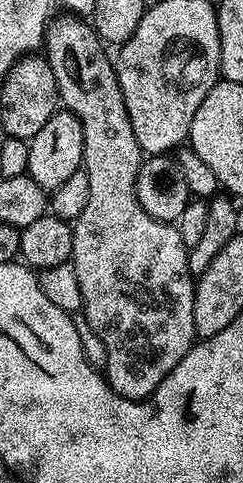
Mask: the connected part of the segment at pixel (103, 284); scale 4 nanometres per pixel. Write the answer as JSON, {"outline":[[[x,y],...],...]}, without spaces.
{"outline":[[[67,16],[68,18],[56,18],[47,23],[44,32],[43,53],[48,59],[50,68],[54,72],[56,81],[56,93],[63,109],[69,110],[82,124],[82,140],[84,141],[84,161],[82,169],[90,180],[90,196],[86,200],[86,208],[82,208],[82,216],[78,216],[72,226],[72,257],[70,259],[74,272],[78,276],[78,288],[82,292],[82,316],[90,324],[90,328],[98,334],[98,340],[102,340],[102,348],[106,348],[106,364],[102,367],[106,375],[108,385],[115,394],[121,394],[124,398],[143,400],[148,398],[162,384],[162,380],[168,375],[181,360],[188,355],[197,341],[198,335],[194,328],[194,282],[188,273],[189,247],[182,244],[182,236],[178,233],[175,225],[167,222],[159,222],[151,218],[140,207],[136,200],[136,177],[142,165],[142,151],[138,140],[134,136],[134,128],[130,124],[130,116],[124,107],[124,97],[120,91],[120,81],[116,79],[116,66],[108,59],[105,43],[91,25],[88,26],[83,17]]]}

